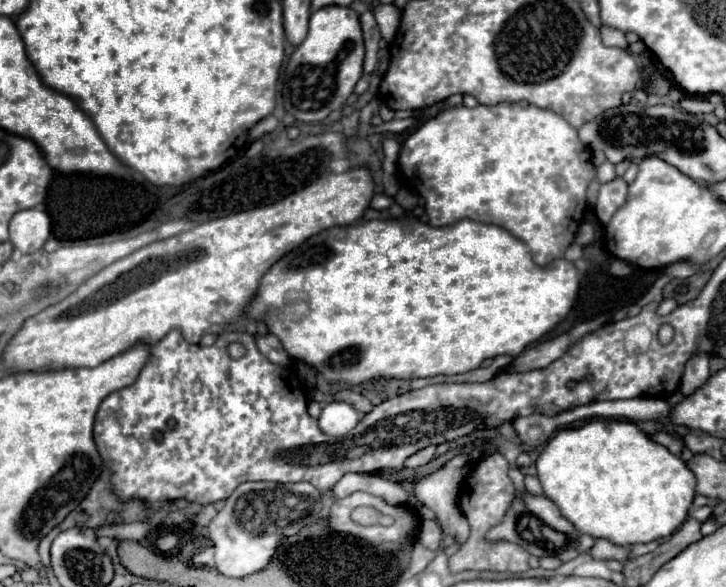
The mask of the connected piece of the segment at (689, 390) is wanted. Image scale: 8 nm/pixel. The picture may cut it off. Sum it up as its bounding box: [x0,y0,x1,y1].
[680,354,710,396]

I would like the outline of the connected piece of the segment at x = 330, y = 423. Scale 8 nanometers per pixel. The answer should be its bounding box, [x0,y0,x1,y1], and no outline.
[318,402,362,436]

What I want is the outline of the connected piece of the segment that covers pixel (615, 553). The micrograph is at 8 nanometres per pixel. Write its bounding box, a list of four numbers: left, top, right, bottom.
[590,540,628,560]

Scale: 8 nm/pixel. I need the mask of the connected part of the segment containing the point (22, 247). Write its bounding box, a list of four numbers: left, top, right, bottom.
[10,208,52,254]

